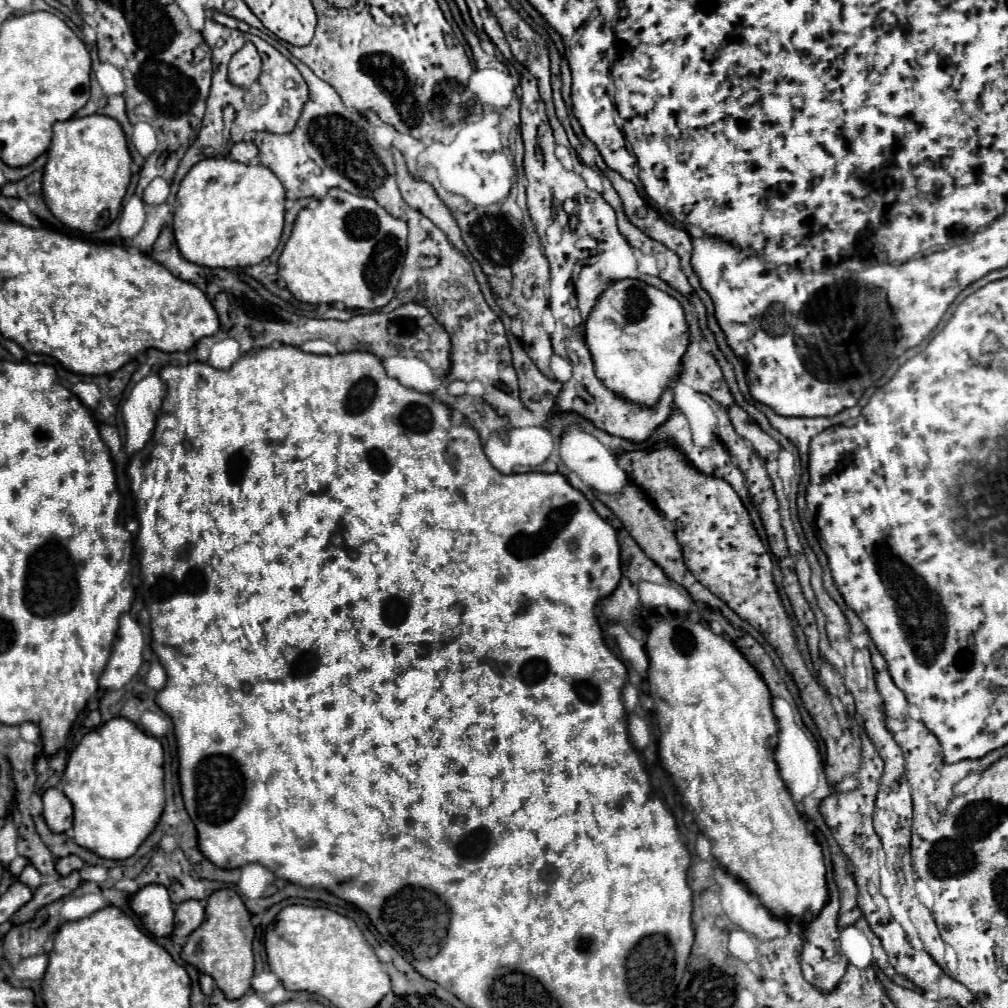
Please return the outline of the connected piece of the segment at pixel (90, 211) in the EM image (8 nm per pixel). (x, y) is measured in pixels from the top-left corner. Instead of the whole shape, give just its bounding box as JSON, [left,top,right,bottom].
[43,114,131,232]

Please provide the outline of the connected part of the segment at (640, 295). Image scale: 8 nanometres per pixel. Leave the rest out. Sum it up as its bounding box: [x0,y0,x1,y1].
[583,278,689,408]

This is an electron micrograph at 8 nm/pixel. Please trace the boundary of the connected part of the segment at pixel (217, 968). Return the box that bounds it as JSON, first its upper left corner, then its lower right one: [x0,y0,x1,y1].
[181,888,255,1000]

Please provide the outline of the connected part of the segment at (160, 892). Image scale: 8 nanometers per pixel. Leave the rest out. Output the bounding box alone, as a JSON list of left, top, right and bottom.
[131,884,175,936]

